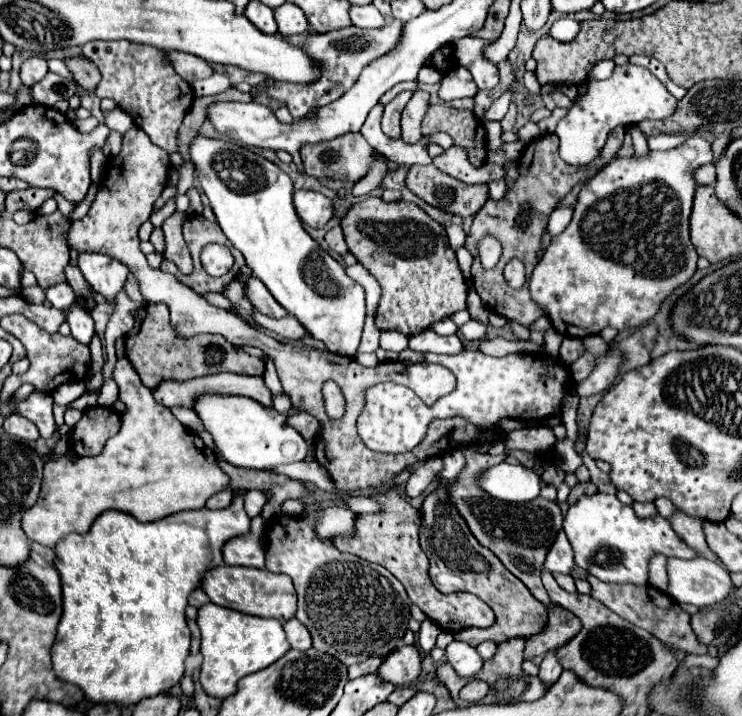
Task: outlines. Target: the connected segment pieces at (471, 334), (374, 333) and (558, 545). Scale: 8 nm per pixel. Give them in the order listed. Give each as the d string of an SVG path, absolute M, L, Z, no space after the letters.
M470 319L468 323L464 323L462 327L460 327L460 333L468 339L468 341L474 341L474 339L484 339L484 335L486 335L486 323L482 323L482 321L478 321L478 319Z
M368 316L357 352L372 353L379 347L380 330L374 323L374 316Z
M560 531L560 535L556 537L546 561L544 561L544 569L550 573L570 573L574 567L572 561L572 547L568 545L568 539L564 537L564 531Z

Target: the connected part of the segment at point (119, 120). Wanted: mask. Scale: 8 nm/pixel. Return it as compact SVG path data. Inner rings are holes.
M114 109L112 113L106 113L104 119L106 119L106 125L118 133L126 133L126 129L134 125L132 117L122 109Z

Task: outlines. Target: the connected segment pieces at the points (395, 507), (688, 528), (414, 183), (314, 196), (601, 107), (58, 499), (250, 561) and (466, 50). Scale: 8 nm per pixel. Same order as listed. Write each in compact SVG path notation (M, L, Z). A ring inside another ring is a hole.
M390 487L382 493L374 493L372 499L380 505L378 513L358 515L354 523L354 535L350 537L332 537L330 541L340 551L364 557L366 561L380 563L386 567L406 589L410 601L418 605L430 621L434 621L446 633L458 633L468 627L490 627L494 623L492 609L470 593L452 593L442 595L428 577L428 559L418 545L418 527L420 527L420 511L414 509L398 491L398 487Z
M678 511L670 517L670 523L672 523L672 529L678 533L678 537L692 549L696 549L696 553L704 559L710 559L710 561L718 561L718 557L712 553L712 549L708 547L708 543L704 541L704 533L702 533L702 519L694 519L694 517L688 517L686 513Z
M412 165L406 187L432 207L458 217L472 217L488 199L488 185L466 185L430 165Z
M304 189L294 191L294 209L300 221L310 227L324 227L334 213L332 201L328 197L324 197L318 191L304 191Z
M630 63L616 67L610 79L590 81L582 99L570 107L564 119L560 119L556 127L556 135L560 137L560 157L568 165L588 165L600 155L608 133L614 129L614 121L628 121L628 125L636 125L646 119L668 119L674 113L676 99L650 71Z
M128 357L116 361L114 381L126 405L120 431L96 457L78 457L72 463L68 457L54 455L44 465L40 495L22 515L22 529L30 541L56 547L70 533L88 533L96 517L108 509L130 513L142 523L158 521L184 509L202 509L208 497L230 487L230 477L218 467L216 455L170 409L154 401Z
M261 515L252 519L252 533L244 537L230 539L224 549L224 563L226 565L242 565L242 567L264 567L264 551L258 541L266 531L265 520Z
M464 37L454 43L456 61L458 61L458 65L466 67L472 73L474 83L478 85L478 91L494 89L500 79L496 63L492 63L490 59L484 57L484 49L490 43L494 43L494 41L480 39L480 37Z

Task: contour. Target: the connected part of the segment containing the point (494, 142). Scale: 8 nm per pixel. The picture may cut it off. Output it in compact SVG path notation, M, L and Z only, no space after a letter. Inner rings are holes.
M488 121L484 123L484 129L486 129L486 141L488 141L488 149L500 149L502 141L500 141L500 123L498 121Z

